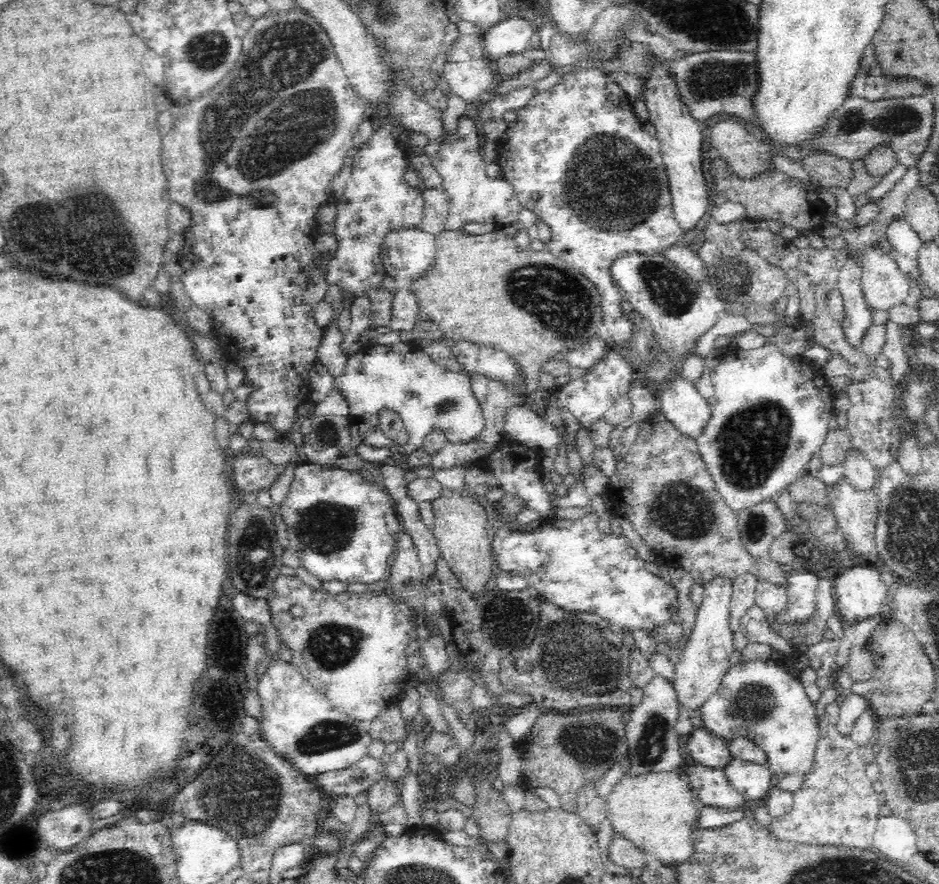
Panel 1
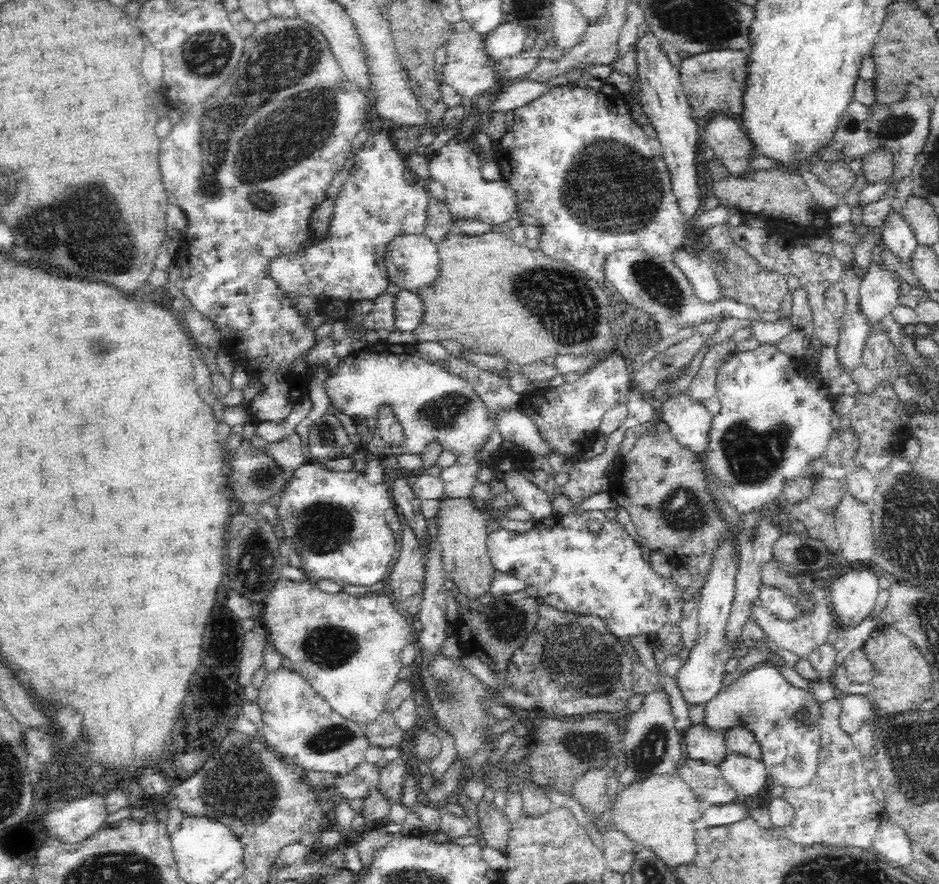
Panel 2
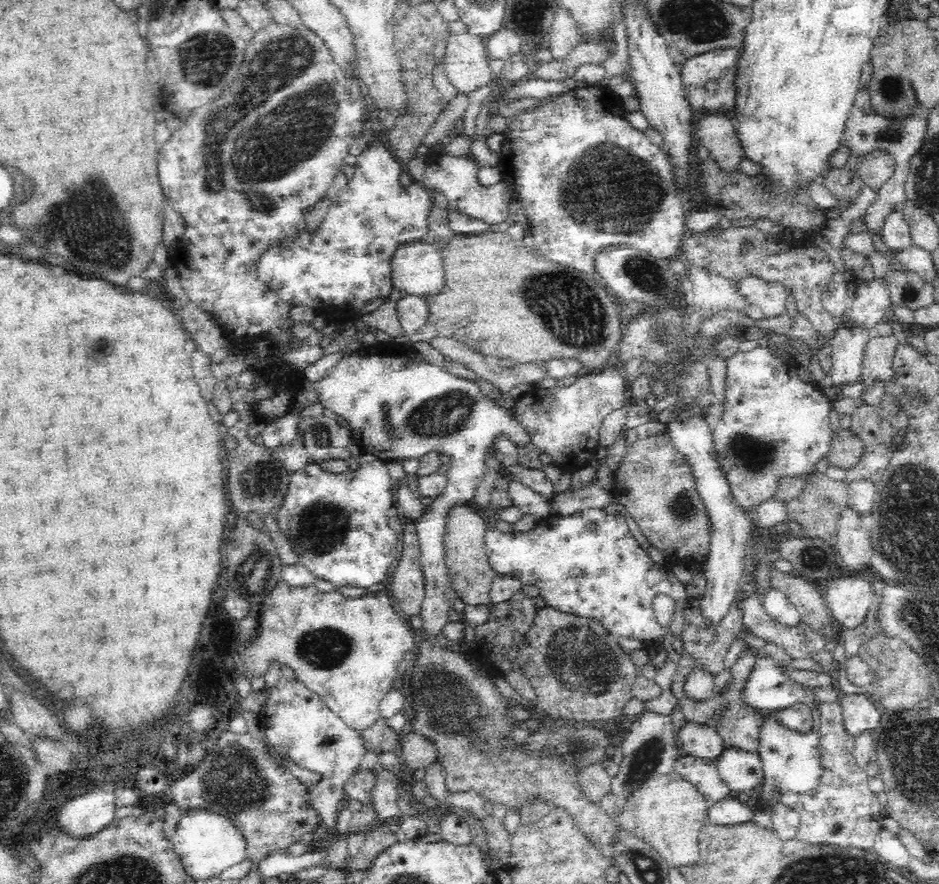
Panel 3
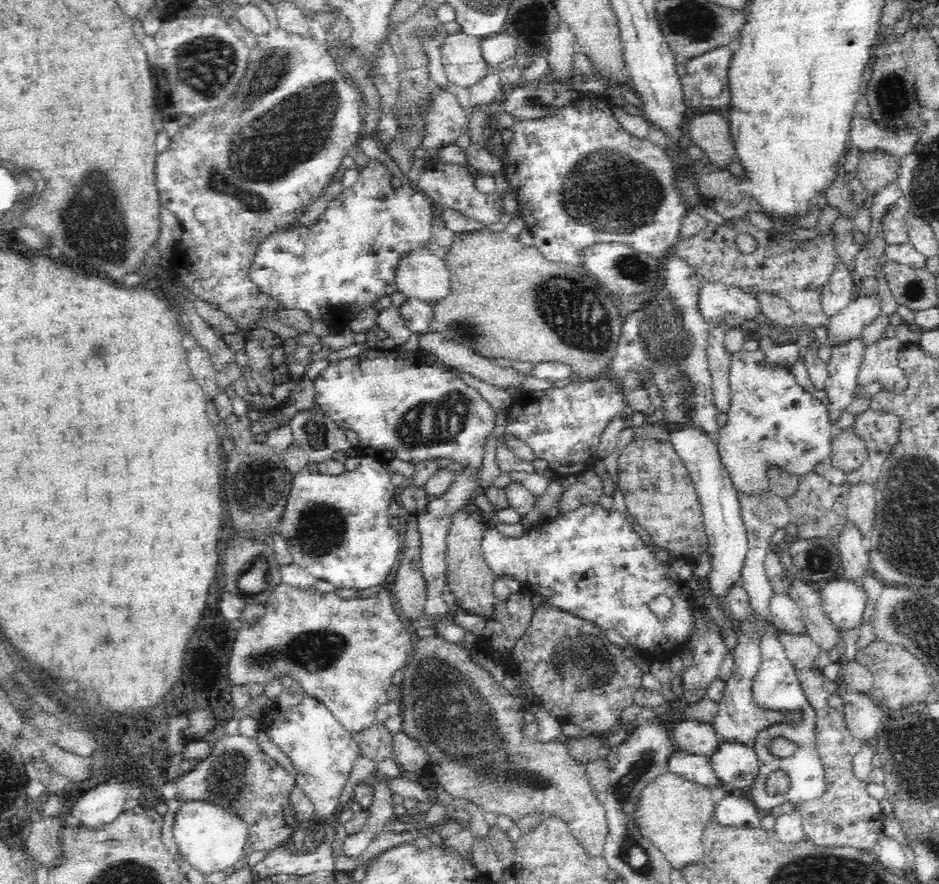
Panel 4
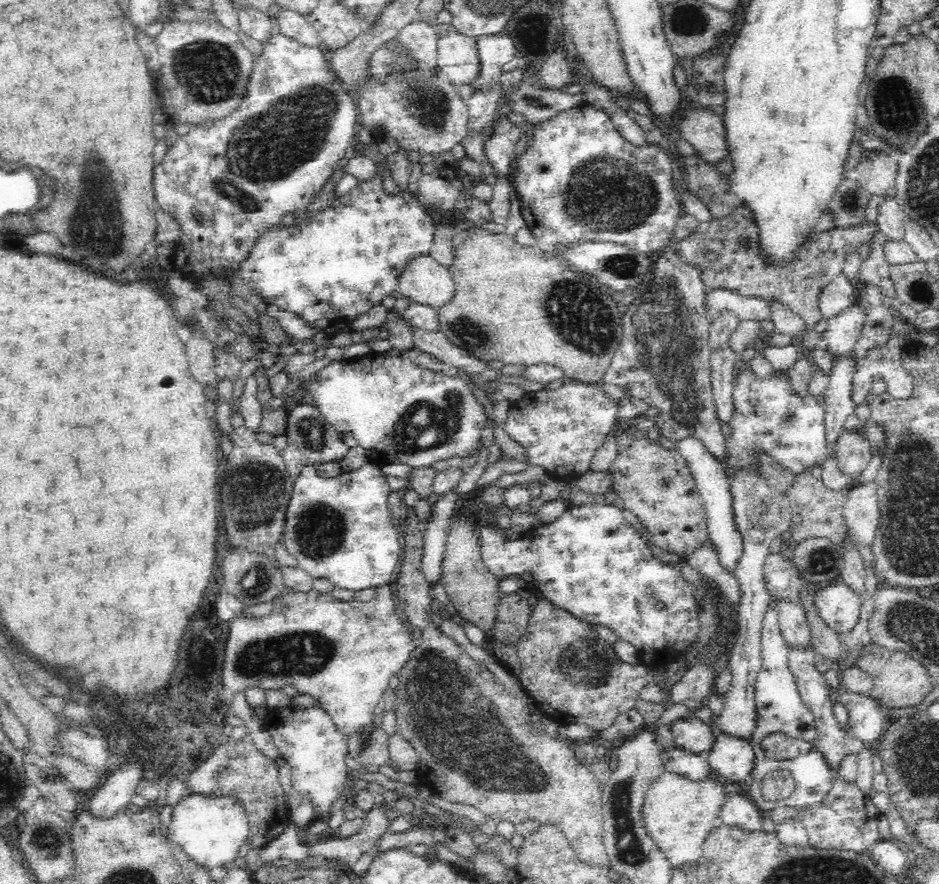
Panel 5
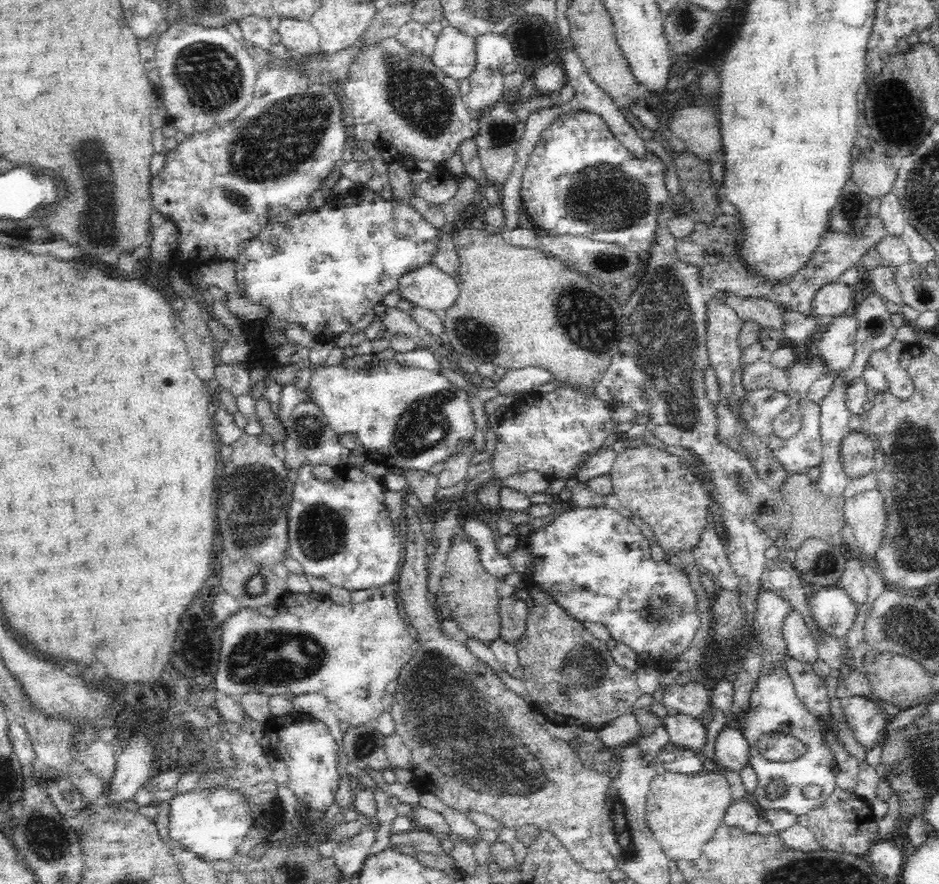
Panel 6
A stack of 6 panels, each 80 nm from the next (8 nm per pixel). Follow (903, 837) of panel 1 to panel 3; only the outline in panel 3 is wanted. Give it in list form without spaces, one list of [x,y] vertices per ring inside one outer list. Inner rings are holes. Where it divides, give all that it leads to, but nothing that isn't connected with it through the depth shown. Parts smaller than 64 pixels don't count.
[[[886,828],[880,829],[873,846],[872,850],[878,854],[878,862],[888,868],[900,868],[900,866],[906,866],[908,862],[914,862],[904,842],[900,840],[900,836]]]

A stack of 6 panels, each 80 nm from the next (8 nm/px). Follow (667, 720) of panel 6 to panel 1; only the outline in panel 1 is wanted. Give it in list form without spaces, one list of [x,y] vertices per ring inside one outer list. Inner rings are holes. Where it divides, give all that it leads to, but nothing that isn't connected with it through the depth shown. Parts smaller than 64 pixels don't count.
[[[704,727],[690,732],[686,746],[694,762],[706,767],[724,769],[734,759],[728,743]]]

